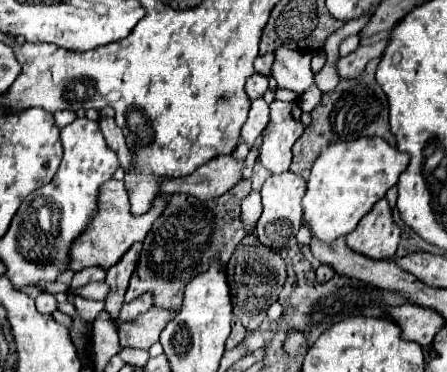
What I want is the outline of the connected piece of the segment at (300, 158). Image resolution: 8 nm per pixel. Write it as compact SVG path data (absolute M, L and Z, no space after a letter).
M381 57L369 61L367 67L361 71L361 75L355 81L353 79L341 79L333 91L323 93L321 103L311 111L311 117L313 117L311 125L305 129L305 133L293 145L293 163L291 163L293 173L307 179L311 165L319 157L321 149L329 147L333 143L339 143L339 141L353 141L359 137L377 135L377 137L383 137L389 145L395 145L395 137L389 131L387 97L375 81L375 69L377 69L379 61L381 61Z

